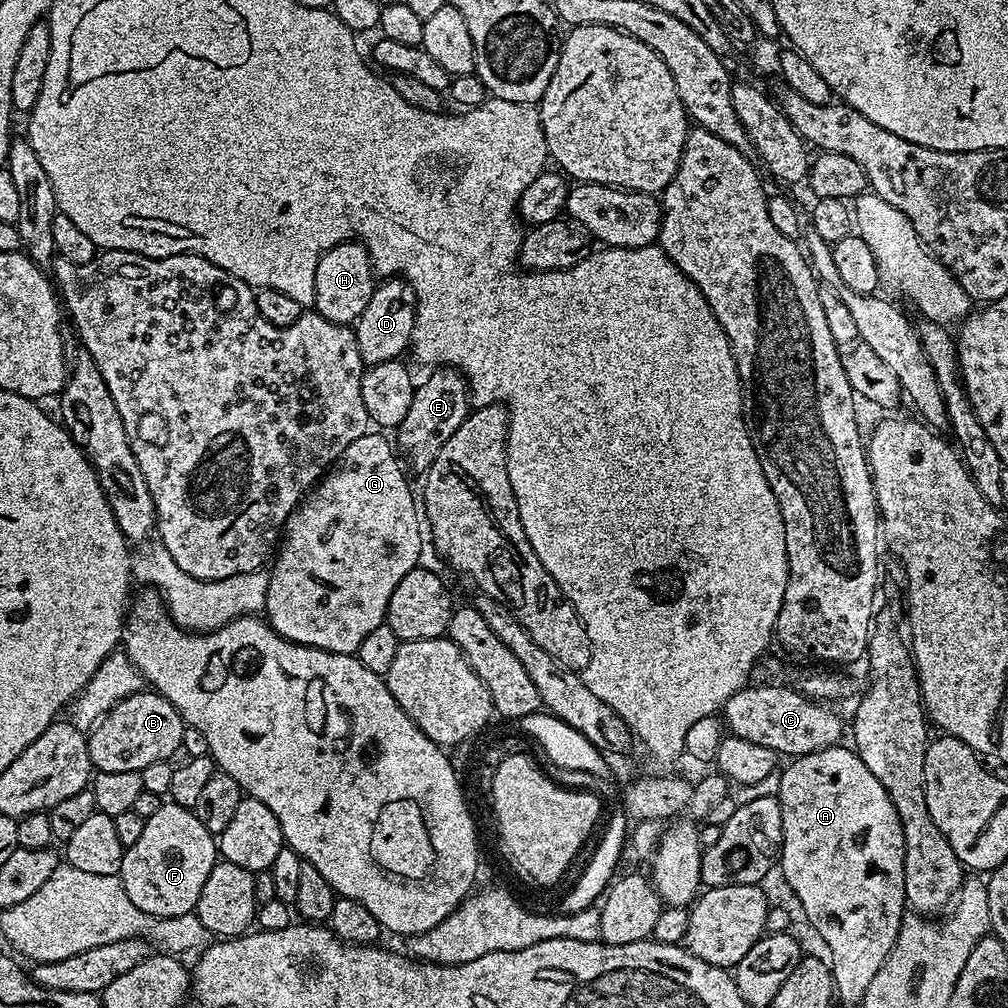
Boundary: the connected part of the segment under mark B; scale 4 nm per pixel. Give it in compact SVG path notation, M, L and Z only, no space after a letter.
M141 690L128 695L103 717L87 735L87 753L95 771L104 773L121 773L123 771L140 772L153 762L169 761L176 752L180 752L184 742L185 723L177 710L167 698L155 690Z

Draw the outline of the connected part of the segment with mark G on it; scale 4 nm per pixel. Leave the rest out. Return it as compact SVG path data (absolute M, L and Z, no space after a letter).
M369 430L362 438L358 438L358 442L350 442L350 446L346 446L346 450L336 459L336 463L332 465L327 475L300 501L300 505L289 514L288 520L284 524L282 543L279 545L278 555L275 557L276 565L274 565L274 560L268 572L264 612L268 623L272 626L272 631L290 642L347 656L355 654L358 646L362 646L362 640L366 638L366 634L370 634L370 630L374 630L374 626L385 623L390 606L390 594L394 594L394 586L398 586L398 582L402 582L402 578L406 578L406 574L410 574L410 570L414 570L421 563L420 551L423 550L424 544L426 548L426 536L422 531L422 512L418 507L417 497L416 500L412 497L412 488L408 485L403 470L400 469L402 460L393 441L389 437L388 441L384 436L387 435L376 430Z

